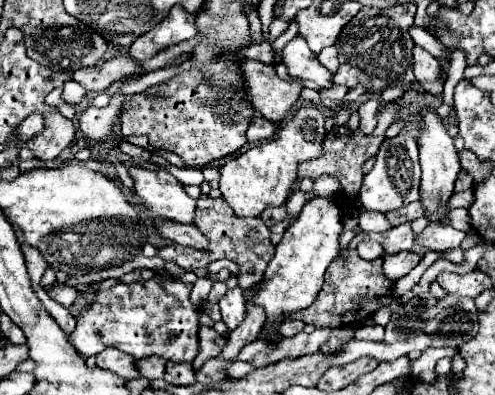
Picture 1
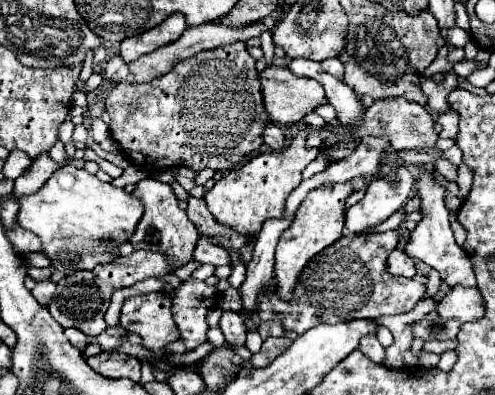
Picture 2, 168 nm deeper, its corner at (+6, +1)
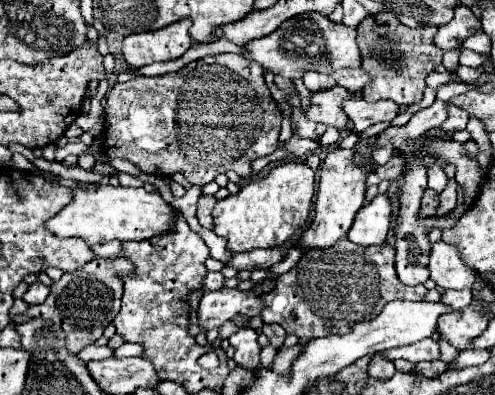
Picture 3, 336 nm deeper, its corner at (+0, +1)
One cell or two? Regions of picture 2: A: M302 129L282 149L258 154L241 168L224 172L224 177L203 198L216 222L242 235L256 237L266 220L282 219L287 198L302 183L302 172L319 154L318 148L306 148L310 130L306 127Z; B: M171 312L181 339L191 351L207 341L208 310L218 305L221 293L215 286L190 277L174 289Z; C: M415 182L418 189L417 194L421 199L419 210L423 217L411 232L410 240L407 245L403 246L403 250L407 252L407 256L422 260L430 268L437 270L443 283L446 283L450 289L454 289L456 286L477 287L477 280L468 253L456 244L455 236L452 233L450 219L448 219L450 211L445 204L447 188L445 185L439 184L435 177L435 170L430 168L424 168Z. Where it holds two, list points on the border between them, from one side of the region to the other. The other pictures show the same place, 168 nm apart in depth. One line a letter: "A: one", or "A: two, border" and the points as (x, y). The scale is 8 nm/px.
A: one
B: one
C: one

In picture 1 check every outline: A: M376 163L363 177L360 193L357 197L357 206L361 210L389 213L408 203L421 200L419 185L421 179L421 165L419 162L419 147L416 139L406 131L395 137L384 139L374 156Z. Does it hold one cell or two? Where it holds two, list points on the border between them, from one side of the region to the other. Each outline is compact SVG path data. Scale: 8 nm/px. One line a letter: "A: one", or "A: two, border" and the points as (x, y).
A: one

